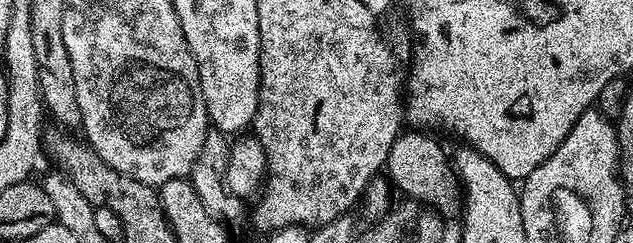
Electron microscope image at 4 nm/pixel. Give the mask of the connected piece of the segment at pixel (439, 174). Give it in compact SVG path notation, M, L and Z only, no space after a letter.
M419 129L408 131L400 132L393 147L389 147L386 176L393 185L395 183L394 188L399 188L408 198L431 205L442 216L449 217L454 212L456 214L461 207L461 186L450 156L431 136L425 134L428 132Z

